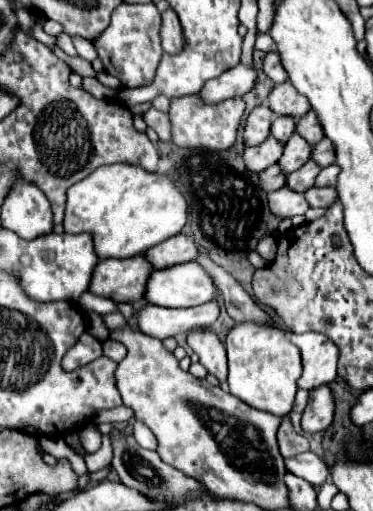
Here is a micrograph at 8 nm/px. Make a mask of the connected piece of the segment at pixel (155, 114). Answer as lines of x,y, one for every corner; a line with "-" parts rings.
150,108
146,114
144,114
144,120
150,128
156,130
158,138
162,142
168,142
170,140
170,120
168,120
168,114
156,110
156,108

